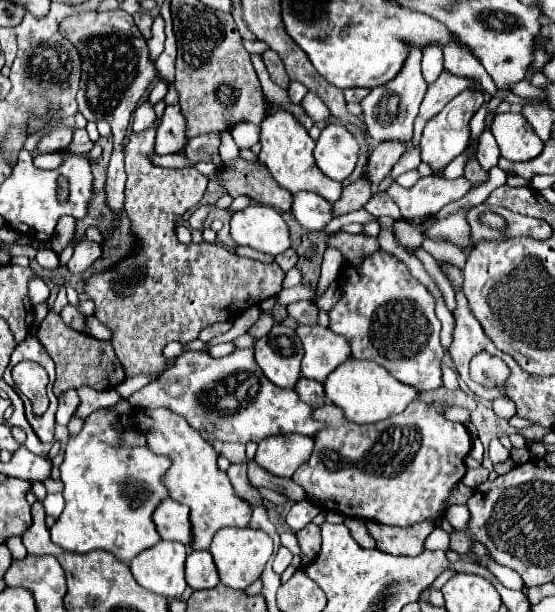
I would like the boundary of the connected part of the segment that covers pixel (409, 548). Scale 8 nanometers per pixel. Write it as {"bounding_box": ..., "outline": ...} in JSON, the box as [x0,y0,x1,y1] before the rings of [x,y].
{"bounding_box":[365,520,435,556],"outline":[[[373,520],[365,522],[367,530],[377,540],[377,550],[397,554],[397,556],[417,556],[423,550],[425,538],[435,530],[433,520],[419,522],[417,526],[399,528],[399,526],[387,526]]]}

